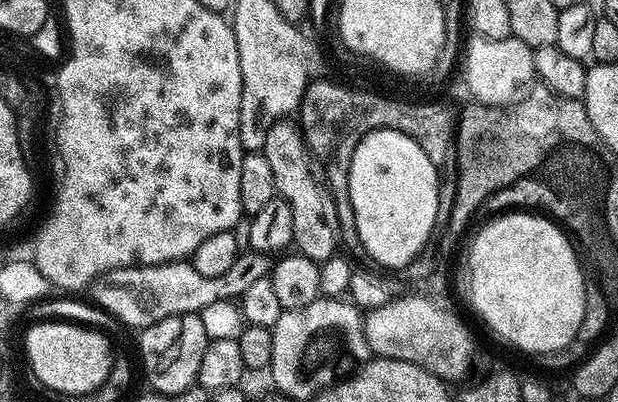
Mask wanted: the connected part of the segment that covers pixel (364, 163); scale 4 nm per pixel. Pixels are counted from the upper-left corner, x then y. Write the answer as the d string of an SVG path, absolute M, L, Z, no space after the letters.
M375 131L358 144L349 173L352 174L352 199L360 210L360 232L357 236L362 241L363 250L368 250L369 257L381 263L376 264L381 268L407 268L432 238L435 214L438 211L440 172L423 152L418 141L406 137L406 133Z

